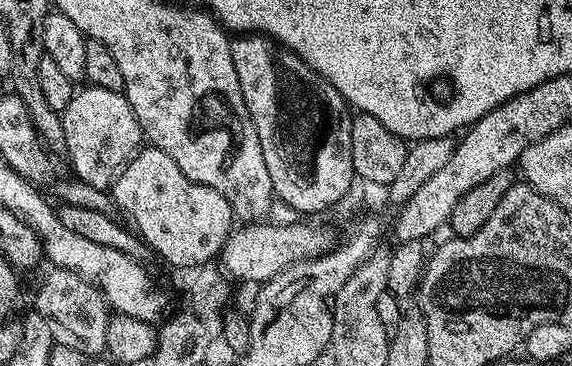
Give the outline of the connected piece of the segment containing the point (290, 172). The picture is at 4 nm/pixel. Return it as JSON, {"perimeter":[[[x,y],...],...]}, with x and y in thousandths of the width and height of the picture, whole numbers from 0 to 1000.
{"perimeter":[[[421,93],[402,107],[404,169],[411,169],[411,202],[418,202],[418,235],[446,333],[446,366],[453,366],[453,399],[460,399],[460,443],[467,443],[467,475],[474,475],[474,508],[486,549],[509,563],[521,585],[568,579],[591,560],[621,500],[614,443],[614,344],[617,317],[600,257],[530,169],[497,120],[486,120],[455,93]]]}

